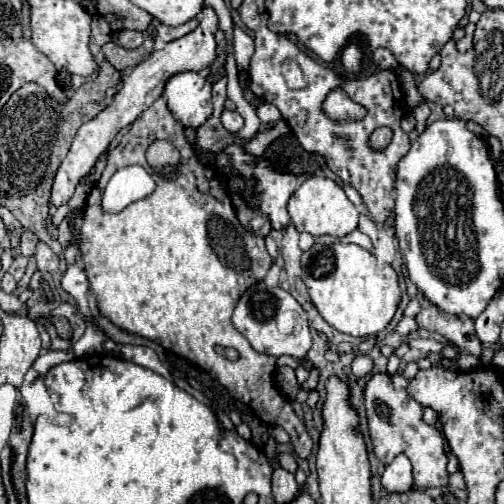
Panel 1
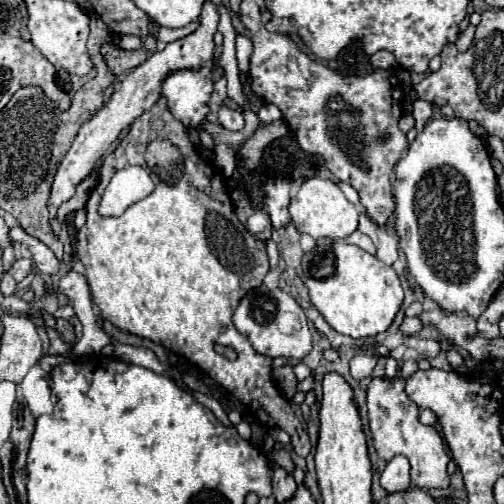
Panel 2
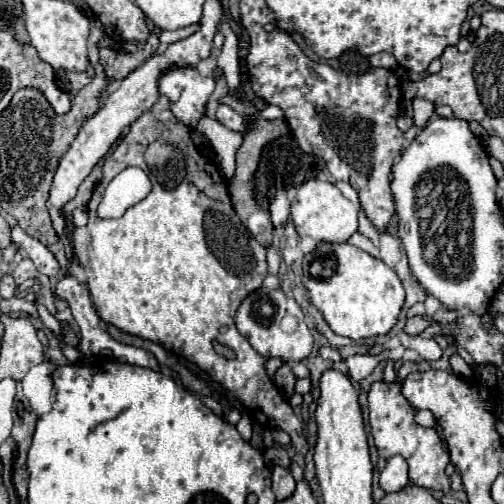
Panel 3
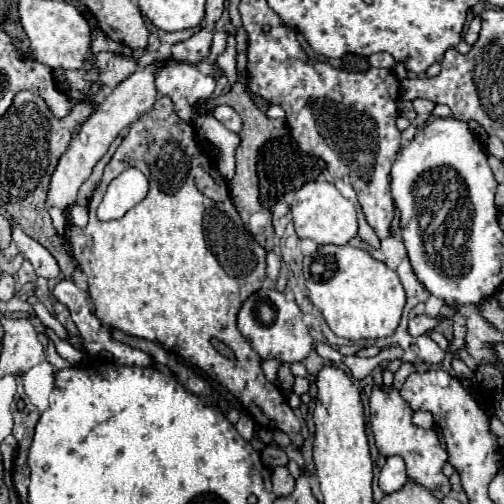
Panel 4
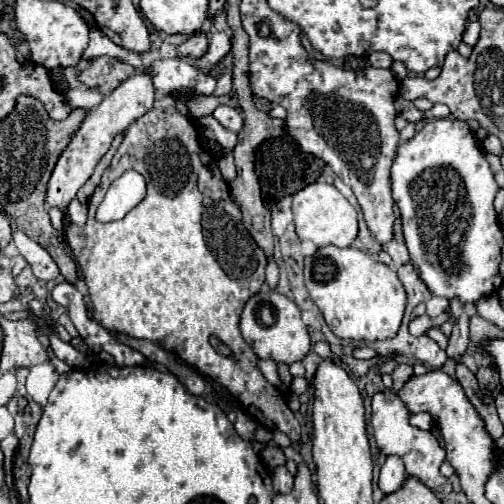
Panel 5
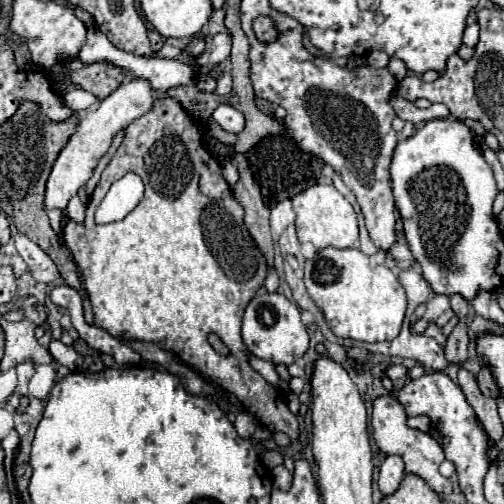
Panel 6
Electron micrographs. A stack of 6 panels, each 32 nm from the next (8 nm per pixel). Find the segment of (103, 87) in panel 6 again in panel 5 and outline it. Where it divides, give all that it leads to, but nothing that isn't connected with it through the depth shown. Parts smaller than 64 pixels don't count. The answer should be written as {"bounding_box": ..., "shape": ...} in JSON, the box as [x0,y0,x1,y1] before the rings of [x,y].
{"bounding_box":[78,56,136,94],"shape":[[[108,56],[96,58],[90,62],[88,68],[78,72],[78,80],[100,94],[110,94],[114,88],[118,88],[126,78],[135,74],[136,70],[128,64],[122,64],[117,60],[112,60]]]}

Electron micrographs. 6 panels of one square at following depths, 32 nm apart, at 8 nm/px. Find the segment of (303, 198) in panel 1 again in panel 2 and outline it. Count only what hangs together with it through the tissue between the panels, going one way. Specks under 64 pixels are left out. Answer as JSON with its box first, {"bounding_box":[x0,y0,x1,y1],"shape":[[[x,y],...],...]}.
{"bounding_box":[290,178,358,240],"shape":[[[310,178],[300,186],[298,194],[290,202],[290,216],[296,230],[300,234],[310,234],[314,240],[344,240],[358,228],[358,208],[350,200],[346,200],[342,190],[334,182],[320,178]]]}

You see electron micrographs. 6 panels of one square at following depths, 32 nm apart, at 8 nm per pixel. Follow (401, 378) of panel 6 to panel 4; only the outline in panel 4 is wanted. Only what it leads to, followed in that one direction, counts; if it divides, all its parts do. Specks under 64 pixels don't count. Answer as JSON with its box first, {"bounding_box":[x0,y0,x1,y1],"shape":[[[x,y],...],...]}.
{"bounding_box":[394,362,414,390],"shape":[[[404,362],[396,372],[394,372],[394,388],[400,390],[400,386],[406,382],[406,378],[414,372],[414,364],[410,362]]]}

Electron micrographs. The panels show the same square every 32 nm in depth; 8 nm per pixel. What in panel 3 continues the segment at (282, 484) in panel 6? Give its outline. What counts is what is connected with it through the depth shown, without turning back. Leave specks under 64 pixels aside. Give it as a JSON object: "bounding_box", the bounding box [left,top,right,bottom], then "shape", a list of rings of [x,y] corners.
{"bounding_box":[272,466,296,500],"shape":[[[276,466],[272,470],[272,490],[276,494],[276,500],[284,500],[288,498],[296,488],[296,480],[292,478],[290,470],[288,468],[282,468],[282,466]]]}

